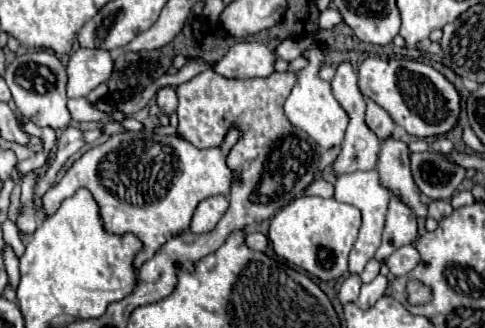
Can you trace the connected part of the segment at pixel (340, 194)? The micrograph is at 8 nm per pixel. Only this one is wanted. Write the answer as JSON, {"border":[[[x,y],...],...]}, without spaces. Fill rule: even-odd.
{"border":[[[356,170],[344,178],[338,178],[336,184],[334,184],[333,197],[340,202],[348,202],[348,204],[354,204],[360,212],[362,212],[362,226],[360,226],[360,232],[358,232],[358,238],[352,246],[352,252],[350,252],[350,258],[348,258],[348,264],[350,264],[350,272],[356,272],[360,274],[366,266],[366,262],[374,256],[374,252],[378,250],[380,246],[380,238],[382,238],[382,230],[384,230],[384,218],[386,218],[386,210],[388,210],[388,202],[390,202],[390,190],[382,186],[380,182],[380,176],[376,170]]]}

